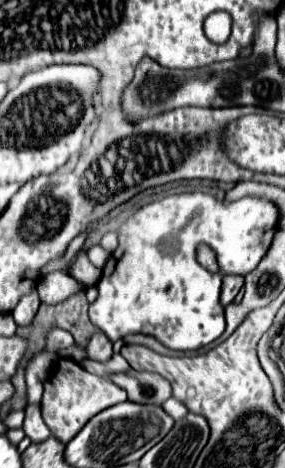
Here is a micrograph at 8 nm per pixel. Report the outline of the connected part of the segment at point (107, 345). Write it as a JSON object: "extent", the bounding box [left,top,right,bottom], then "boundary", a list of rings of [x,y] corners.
{"extent":[87,332,113,362],"boundary":[[[95,332],[87,344],[87,354],[97,362],[107,362],[113,356],[113,342],[103,332]]]}

